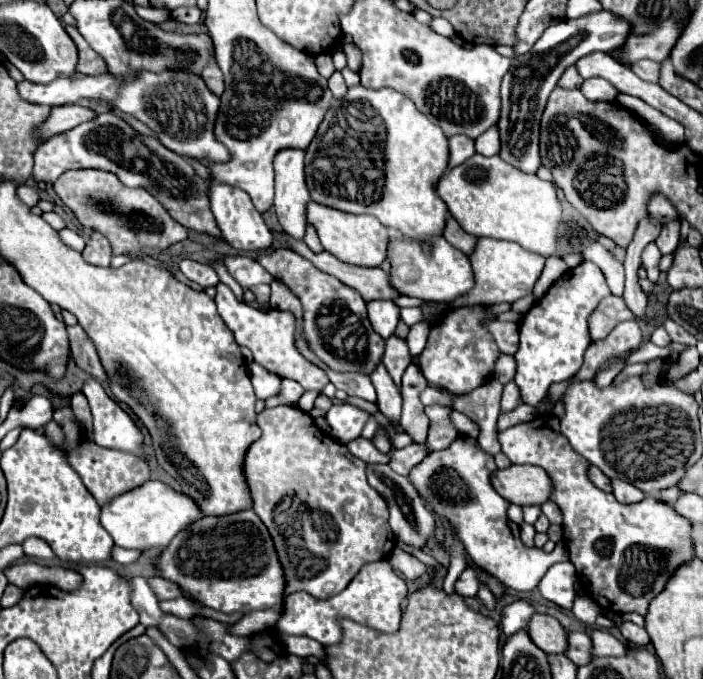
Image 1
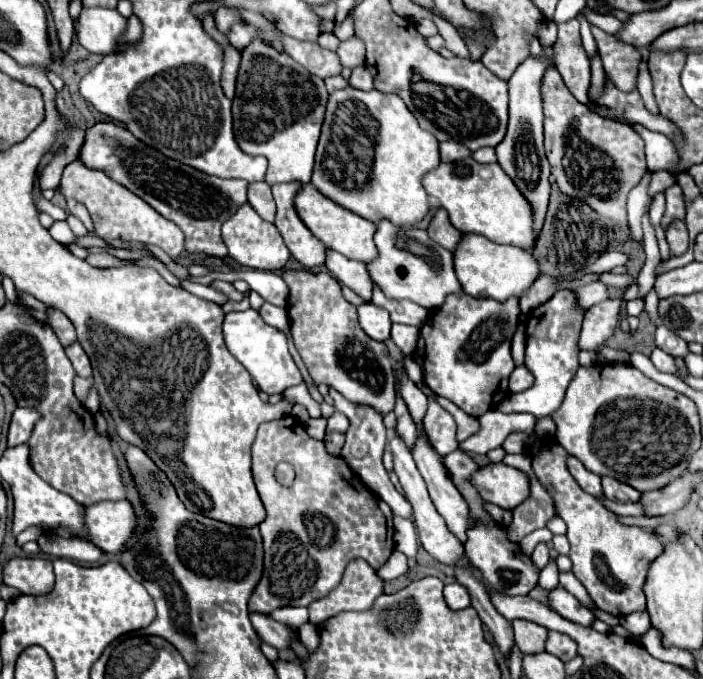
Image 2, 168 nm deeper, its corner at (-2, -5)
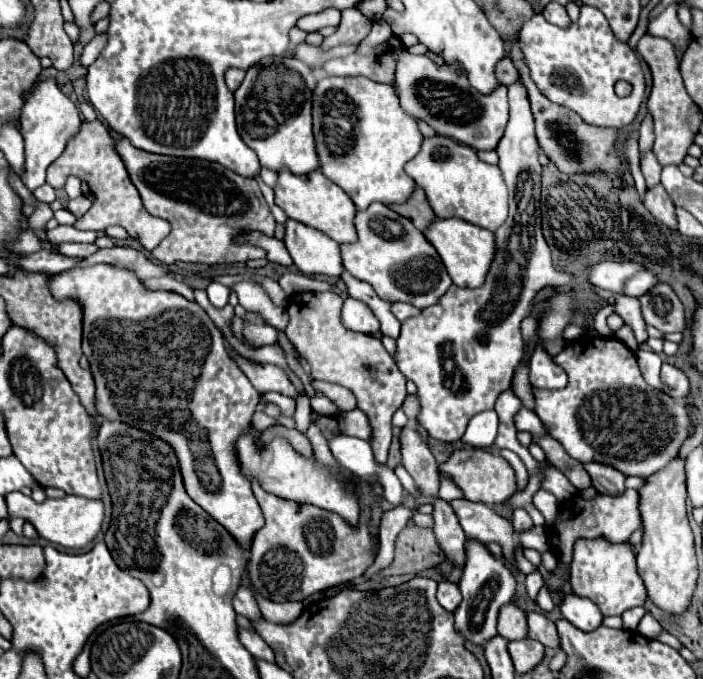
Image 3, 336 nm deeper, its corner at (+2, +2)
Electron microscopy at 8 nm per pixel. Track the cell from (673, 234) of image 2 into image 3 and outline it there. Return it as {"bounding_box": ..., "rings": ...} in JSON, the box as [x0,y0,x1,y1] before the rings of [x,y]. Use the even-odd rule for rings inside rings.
{"bounding_box":[644,185,678,231],"rings":[[[662,185],[646,191],[646,201],[644,201],[644,205],[646,205],[646,209],[648,209],[658,221],[662,221],[668,229],[672,229],[672,231],[678,229],[676,207],[674,207],[670,195],[664,191]]]}

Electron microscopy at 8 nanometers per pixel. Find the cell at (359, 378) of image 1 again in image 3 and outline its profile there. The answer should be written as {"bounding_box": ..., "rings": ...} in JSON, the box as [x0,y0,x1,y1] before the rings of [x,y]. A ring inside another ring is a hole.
{"bounding_box":[338,409,372,441],"rings":[[[360,409],[344,411],[344,413],[340,413],[338,421],[340,421],[342,435],[350,435],[350,437],[358,437],[358,439],[370,441],[372,427],[370,427],[370,421],[368,421],[364,411],[360,411]]]}

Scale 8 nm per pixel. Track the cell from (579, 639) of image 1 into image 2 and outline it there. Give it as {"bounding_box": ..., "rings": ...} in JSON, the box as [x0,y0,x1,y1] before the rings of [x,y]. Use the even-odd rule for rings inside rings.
{"bounding_box":[546,632,576,662],"rings":[[[550,632],[546,640],[546,652],[558,656],[562,662],[568,662],[576,656],[576,642],[560,632]]]}

